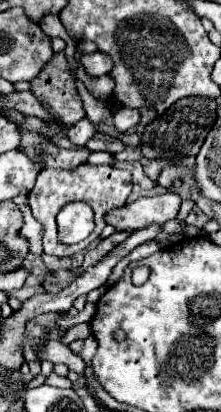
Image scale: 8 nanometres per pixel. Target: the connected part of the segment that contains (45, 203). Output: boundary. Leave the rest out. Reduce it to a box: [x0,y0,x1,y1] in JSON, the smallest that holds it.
[28,163,132,257]

